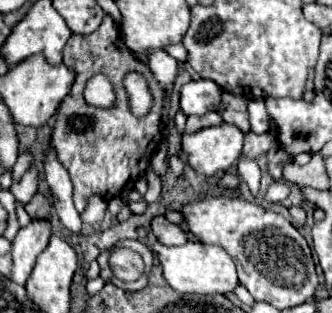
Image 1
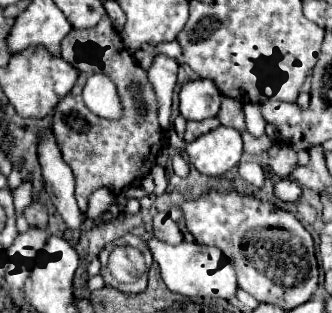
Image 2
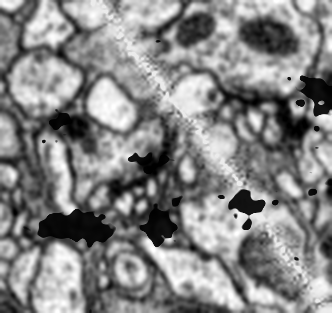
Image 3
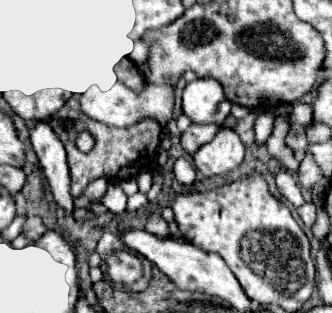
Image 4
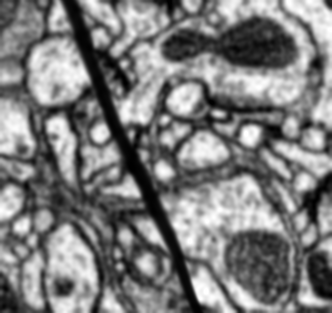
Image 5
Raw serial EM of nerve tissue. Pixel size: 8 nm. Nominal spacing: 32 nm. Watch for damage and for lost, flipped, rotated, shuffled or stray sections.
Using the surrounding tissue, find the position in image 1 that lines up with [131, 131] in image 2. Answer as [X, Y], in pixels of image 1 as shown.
[130, 123]

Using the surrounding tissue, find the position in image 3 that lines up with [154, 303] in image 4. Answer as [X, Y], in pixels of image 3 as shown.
[156, 309]

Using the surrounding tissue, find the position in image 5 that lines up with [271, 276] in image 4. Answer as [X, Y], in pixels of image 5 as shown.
[257, 281]

